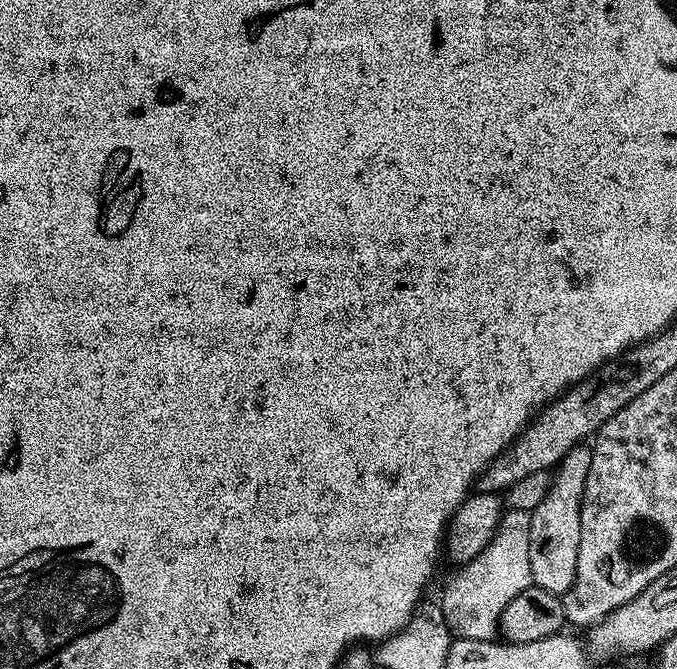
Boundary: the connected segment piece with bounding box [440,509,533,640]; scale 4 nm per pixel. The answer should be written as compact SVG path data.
M509 509L500 521L495 538L488 544L486 550L478 558L474 558L463 565L452 580L447 584L440 605L451 633L463 640L491 640L498 632L500 616L506 606L522 592L533 585L529 564L529 532L530 515L526 511Z

